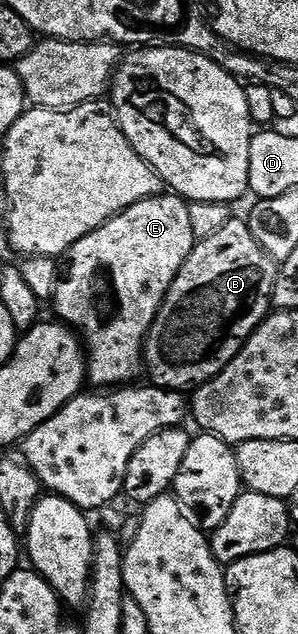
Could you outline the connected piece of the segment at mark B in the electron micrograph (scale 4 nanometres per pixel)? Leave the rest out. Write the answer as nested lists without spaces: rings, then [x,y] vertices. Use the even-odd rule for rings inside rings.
[[[232,219],[209,239],[198,242],[185,259],[181,271],[173,279],[147,333],[143,346],[145,373],[151,376],[150,384],[161,389],[191,391],[212,381],[236,357],[249,337],[267,320],[273,306],[271,296],[279,277],[277,262],[253,239],[246,220]]]

